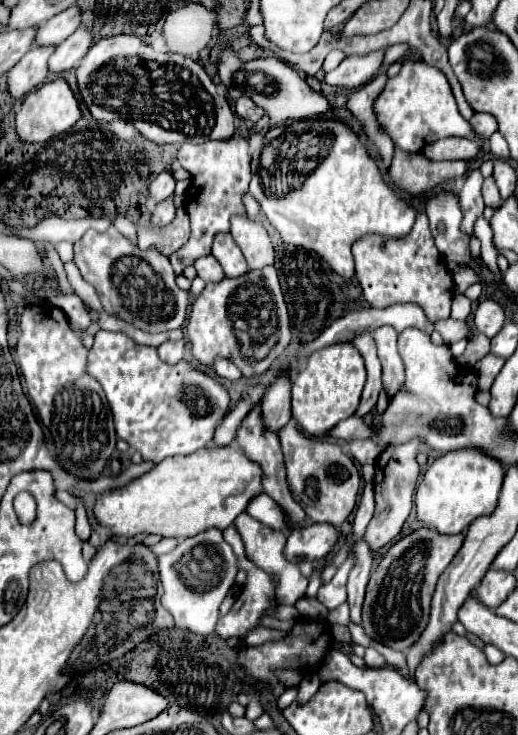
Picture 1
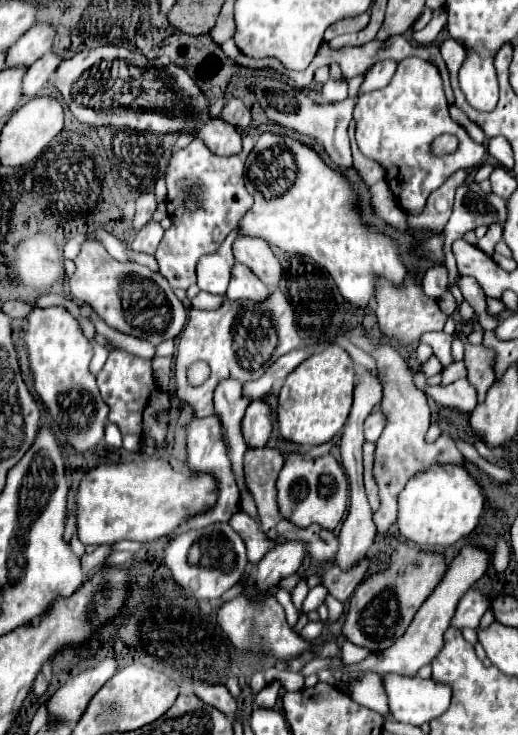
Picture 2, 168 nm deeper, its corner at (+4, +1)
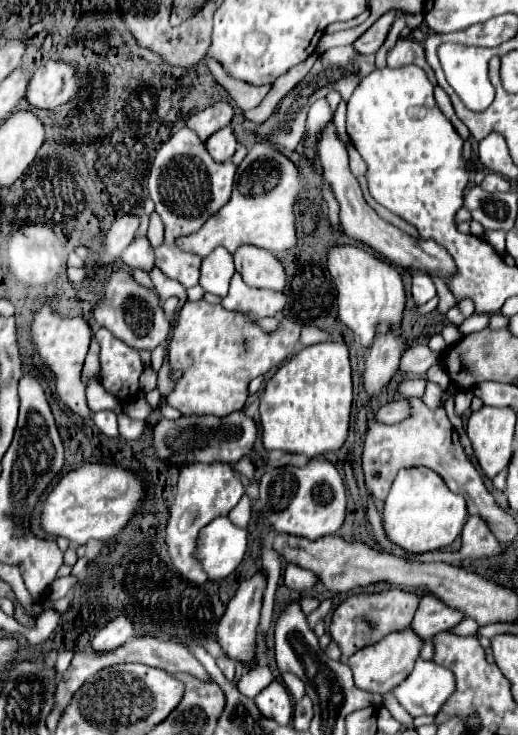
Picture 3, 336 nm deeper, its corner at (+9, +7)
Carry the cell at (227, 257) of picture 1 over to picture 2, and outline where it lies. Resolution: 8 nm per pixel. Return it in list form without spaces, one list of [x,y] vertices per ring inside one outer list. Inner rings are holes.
[[[236,263],[232,269],[232,279],[228,285],[226,297],[230,301],[262,301],[268,299],[272,293],[270,287],[266,287],[252,271],[248,271],[244,265]]]

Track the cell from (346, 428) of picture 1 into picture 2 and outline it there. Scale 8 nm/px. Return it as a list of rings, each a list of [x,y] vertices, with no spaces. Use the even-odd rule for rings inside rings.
[[[372,411],[364,423],[364,435],[366,441],[378,441],[382,429],[386,427],[386,415],[382,415],[382,411]]]

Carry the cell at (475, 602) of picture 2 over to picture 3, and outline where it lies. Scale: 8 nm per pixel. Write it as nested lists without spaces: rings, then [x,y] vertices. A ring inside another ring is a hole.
[[[423,593],[419,609],[413,619],[413,629],[421,639],[429,639],[441,631],[449,631],[461,623],[465,615],[459,609],[451,609],[433,593]]]

